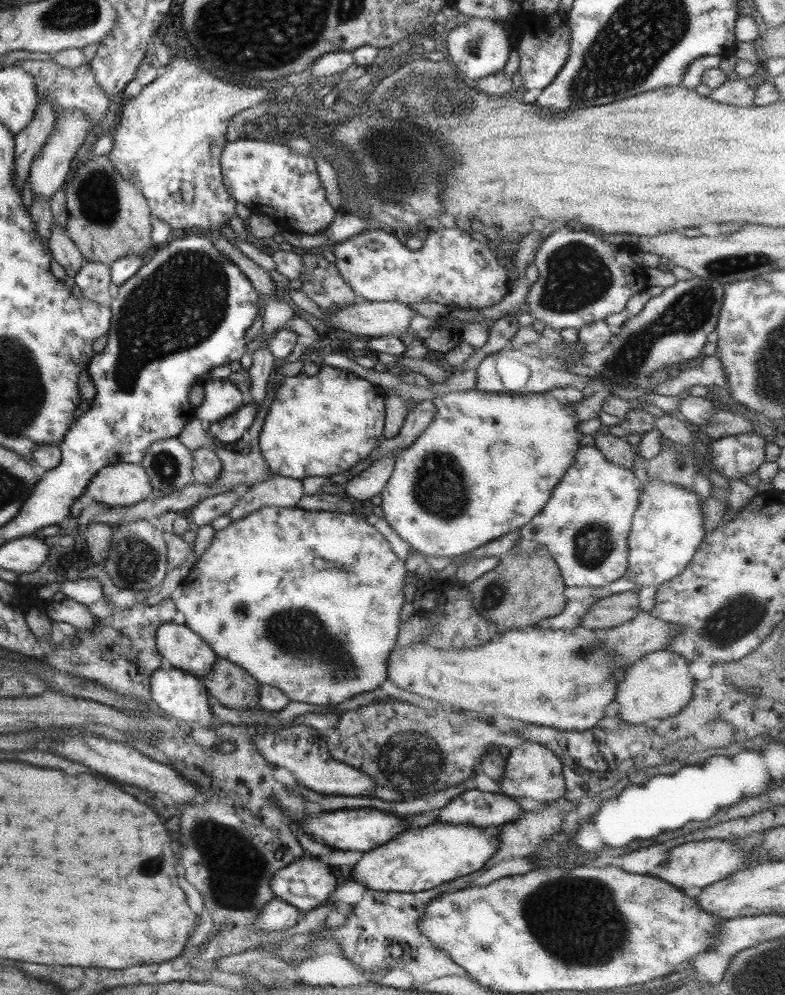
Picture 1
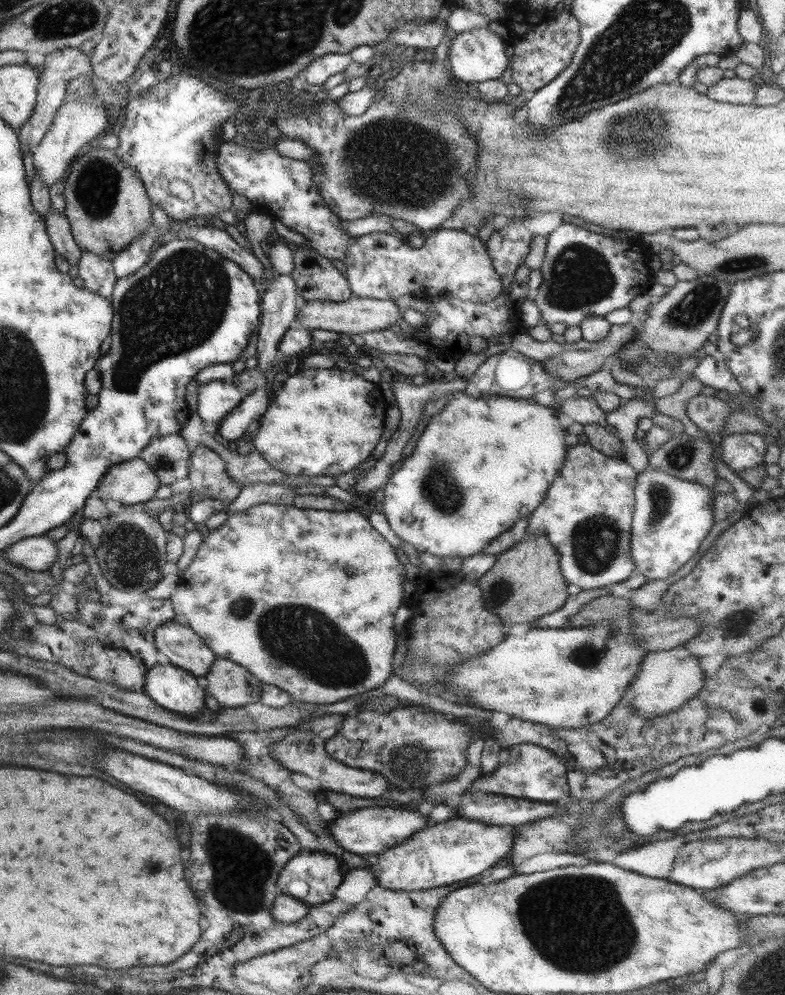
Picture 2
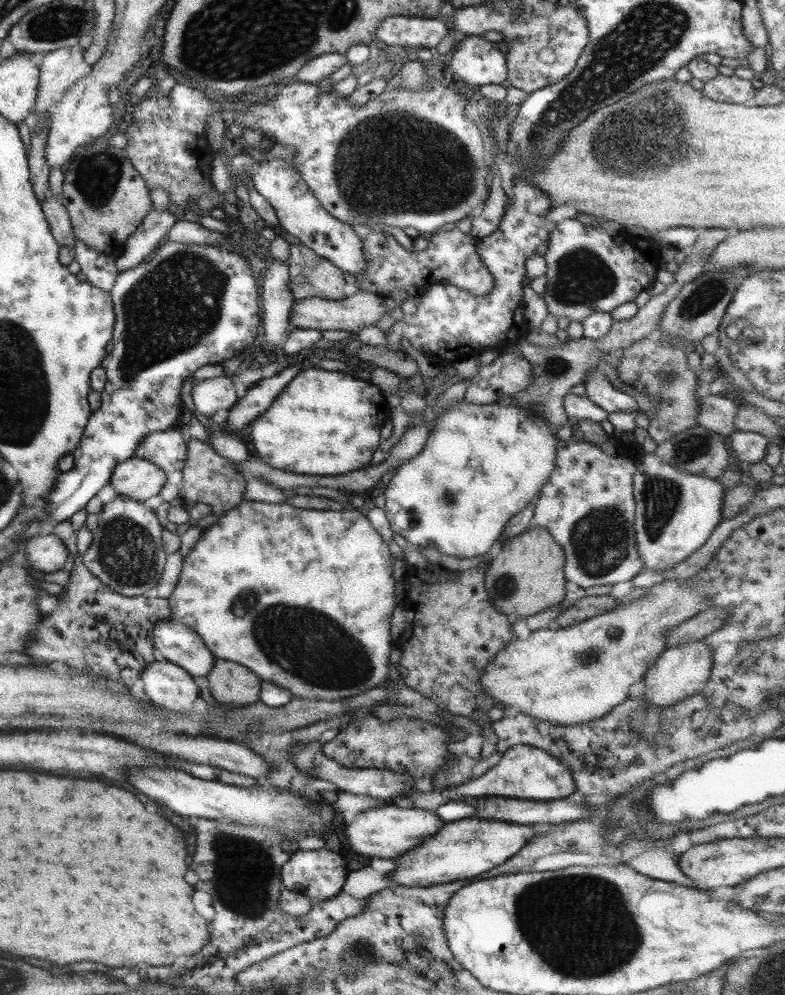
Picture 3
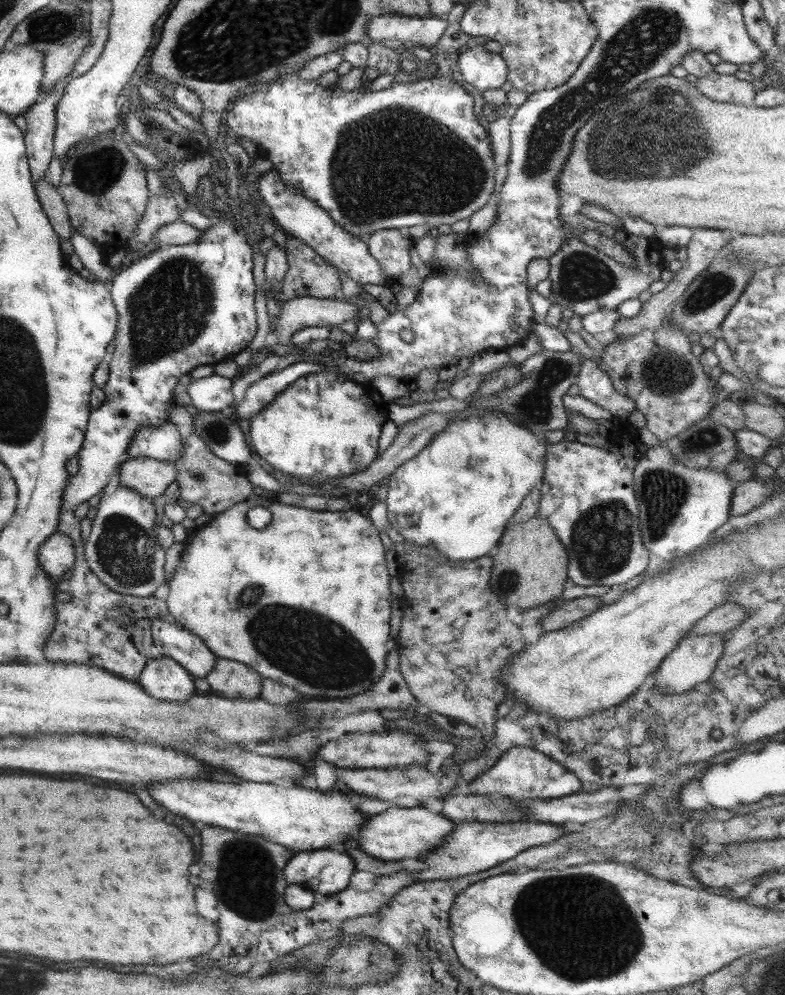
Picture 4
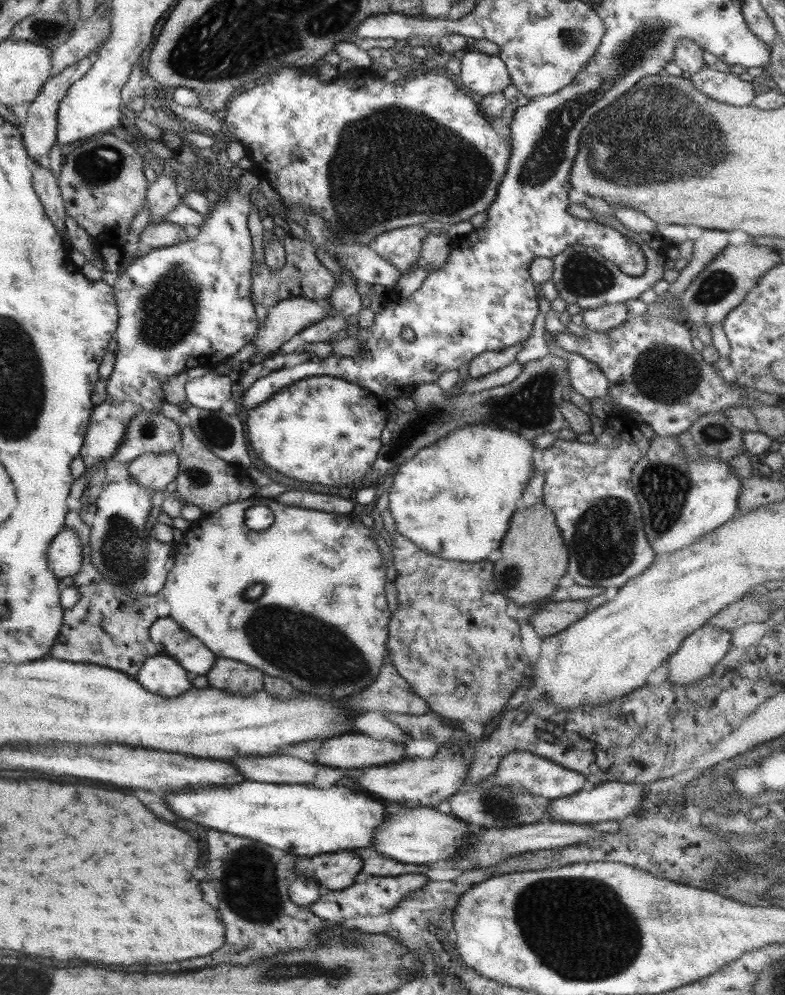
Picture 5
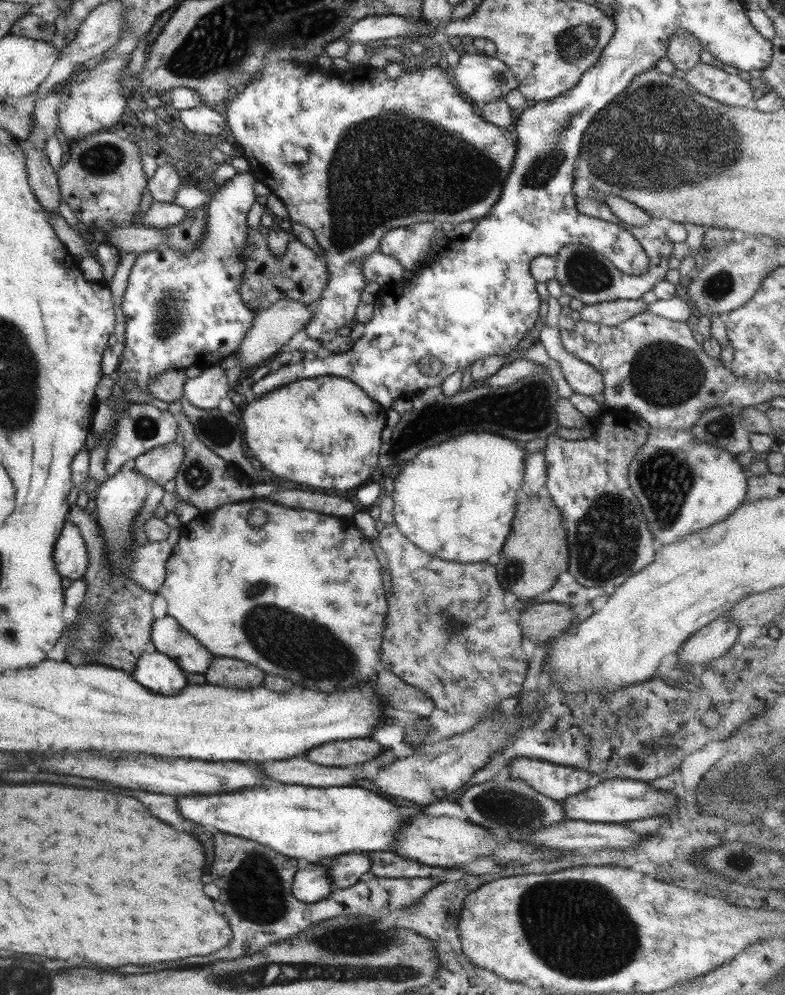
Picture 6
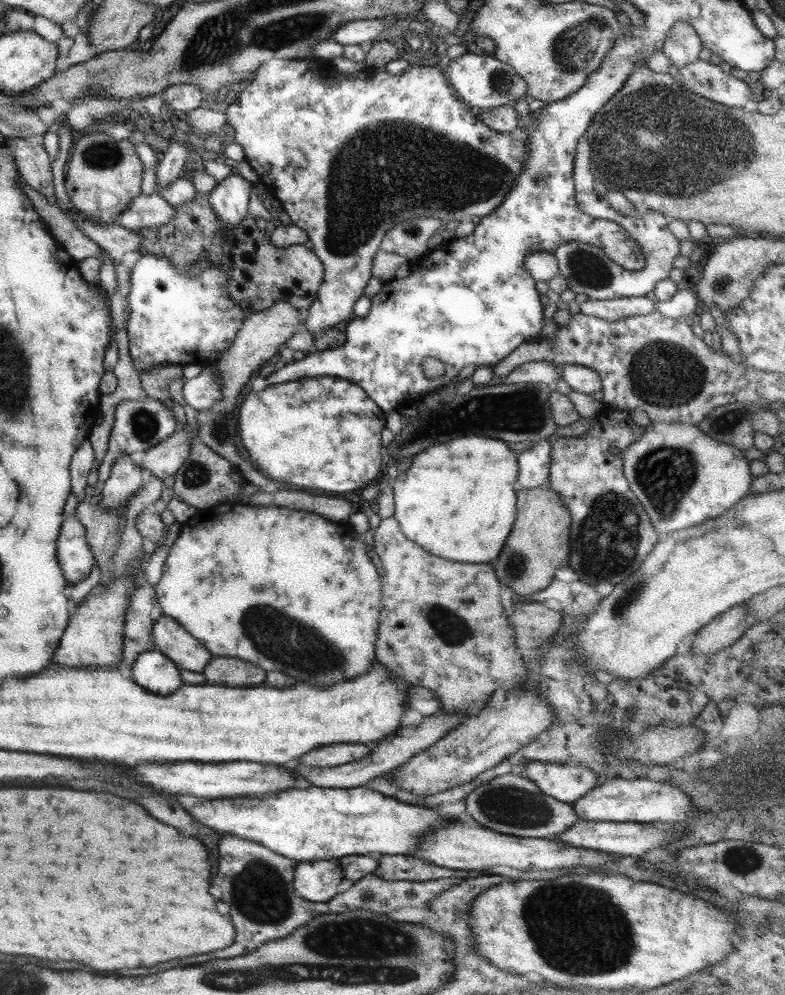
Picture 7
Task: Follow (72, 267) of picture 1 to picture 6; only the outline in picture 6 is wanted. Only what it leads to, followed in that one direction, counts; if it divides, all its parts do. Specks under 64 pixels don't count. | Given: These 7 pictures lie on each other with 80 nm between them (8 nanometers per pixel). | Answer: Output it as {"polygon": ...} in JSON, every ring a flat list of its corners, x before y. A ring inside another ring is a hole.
{"polygon":[[18,141,17,146,25,156,27,184,45,213,58,214,60,192,56,172,49,165,43,151,27,141]]}

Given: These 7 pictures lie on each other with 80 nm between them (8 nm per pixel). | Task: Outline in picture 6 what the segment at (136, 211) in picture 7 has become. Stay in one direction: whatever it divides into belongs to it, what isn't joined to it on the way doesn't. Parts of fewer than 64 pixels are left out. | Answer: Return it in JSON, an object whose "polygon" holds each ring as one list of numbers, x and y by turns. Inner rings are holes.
{"polygon":[[154,202,148,208,147,212,137,216,133,215,131,226,169,228,175,226,185,219,185,208,178,204,169,202]]}

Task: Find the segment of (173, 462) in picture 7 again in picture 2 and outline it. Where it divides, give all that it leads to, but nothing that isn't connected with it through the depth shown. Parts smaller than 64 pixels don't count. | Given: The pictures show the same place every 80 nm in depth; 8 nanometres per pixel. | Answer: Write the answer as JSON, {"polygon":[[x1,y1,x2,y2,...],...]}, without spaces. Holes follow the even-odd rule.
{"polygon":[[134,458,107,468,95,489,103,500,141,506,154,499,153,495,159,485,152,469,141,459]]}

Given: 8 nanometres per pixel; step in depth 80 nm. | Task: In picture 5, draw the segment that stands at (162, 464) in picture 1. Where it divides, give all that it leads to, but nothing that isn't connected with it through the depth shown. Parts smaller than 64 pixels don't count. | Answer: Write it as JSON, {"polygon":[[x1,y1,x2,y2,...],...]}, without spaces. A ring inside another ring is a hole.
{"polygon":[[142,412,127,424,122,443,107,462,131,462,140,454,174,452,180,439,175,421,158,412]]}

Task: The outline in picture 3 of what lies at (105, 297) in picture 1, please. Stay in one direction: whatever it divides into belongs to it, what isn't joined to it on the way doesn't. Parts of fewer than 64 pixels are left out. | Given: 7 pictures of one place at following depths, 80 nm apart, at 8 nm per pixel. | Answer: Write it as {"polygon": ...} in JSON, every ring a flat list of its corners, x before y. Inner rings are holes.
{"polygon":[[75,239,74,260,79,264,79,275,89,285,105,293,111,291,119,273,114,265,114,258,105,257]]}

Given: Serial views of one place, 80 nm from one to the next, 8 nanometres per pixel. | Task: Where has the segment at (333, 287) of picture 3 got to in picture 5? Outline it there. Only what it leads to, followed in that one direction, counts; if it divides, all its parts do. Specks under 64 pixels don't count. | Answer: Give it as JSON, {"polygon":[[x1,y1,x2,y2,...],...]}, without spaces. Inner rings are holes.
{"polygon":[[286,236,285,257,284,267,274,272,270,272,265,263,256,265,252,260,251,291,249,291,249,296,253,304,259,303,268,309,283,299,297,297,323,302,331,295,331,290,335,287,335,279,315,257,311,243,293,236]]}

